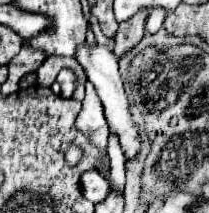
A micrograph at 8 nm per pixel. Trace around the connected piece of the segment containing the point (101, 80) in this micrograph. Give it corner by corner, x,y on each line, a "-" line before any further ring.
85,40
85,42
81,42
81,50
77,52
75,60
81,64
81,68
87,74
87,80
99,92
99,98
101,98
103,110
105,110
105,118
107,118
107,124
109,124
109,132
117,136
125,160
133,160
139,154
139,150
141,150
141,132
139,132
139,126
133,120
133,114
129,110
129,98
127,98
127,92
125,92
125,82
121,78
115,54
107,46
89,44

